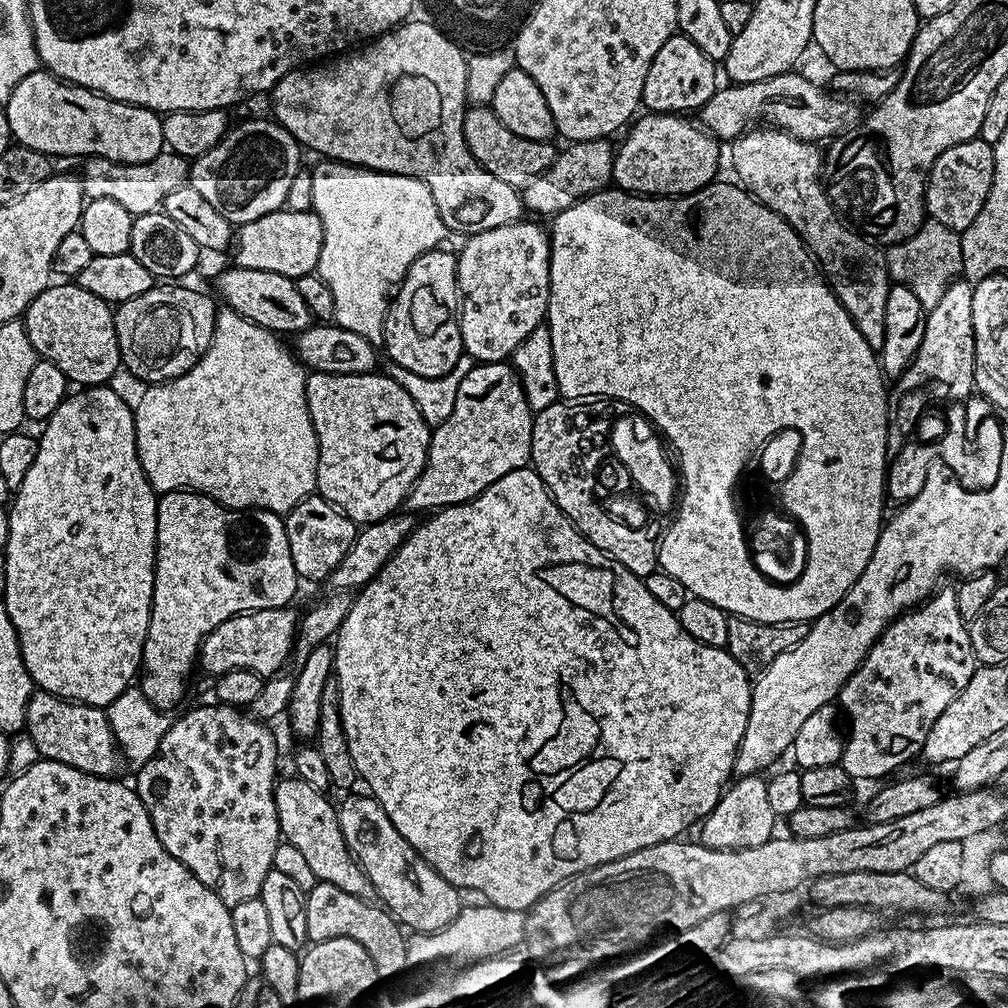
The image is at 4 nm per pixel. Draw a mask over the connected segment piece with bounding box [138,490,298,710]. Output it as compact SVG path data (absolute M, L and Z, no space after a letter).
M181 490L178 492L165 492L156 501L156 573L154 574L154 590L152 591L152 613L148 623L148 633L144 643L144 658L142 661L142 675L138 680L138 687L144 697L155 708L172 710L172 707L184 696L184 687L188 684L188 675L192 672L192 664L197 663L198 653L204 638L222 622L240 615L242 612L257 612L263 608L283 608L291 605L292 595L296 592L298 577L294 570L294 558L290 558L290 542L286 538L284 521L277 513L263 510L237 510L226 508L210 496L202 492Z

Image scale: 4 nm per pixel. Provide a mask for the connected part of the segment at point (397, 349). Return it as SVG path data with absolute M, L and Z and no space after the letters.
M433 250L422 254L410 266L408 275L400 281L391 297L388 313L384 316L384 339L382 348L388 351L388 360L402 366L419 376L438 379L456 365L465 355L460 317L458 315L458 293L456 291L456 257L457 253Z

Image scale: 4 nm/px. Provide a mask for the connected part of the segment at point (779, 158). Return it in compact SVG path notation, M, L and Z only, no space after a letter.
M749 130L731 141L732 168L737 176L735 179L760 203L781 216L796 231L804 241L805 248L811 252L812 259L816 261L828 287L832 289L846 314L850 314L854 326L858 326L858 334L866 338L866 346L870 346L878 354L882 350L882 338L886 338L886 298L890 287L885 253L859 231L851 232L847 228L849 225L838 215L829 193L824 193L824 188L820 185L822 152L816 149L819 147L815 143L795 140L793 136L779 130L756 131L760 130Z

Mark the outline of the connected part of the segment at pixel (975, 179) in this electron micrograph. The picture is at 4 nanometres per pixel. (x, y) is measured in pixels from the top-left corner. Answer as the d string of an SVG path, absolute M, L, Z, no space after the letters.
M979 138L967 140L950 150L942 150L928 171L928 181L924 187L924 211L933 221L963 234L970 222L978 218L990 186L994 182L994 147Z

